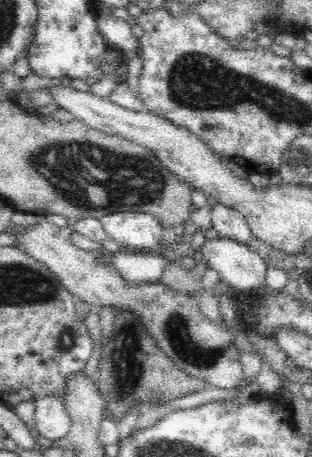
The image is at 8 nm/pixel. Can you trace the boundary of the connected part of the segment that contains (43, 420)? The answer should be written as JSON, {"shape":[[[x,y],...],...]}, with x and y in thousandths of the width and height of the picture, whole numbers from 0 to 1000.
{"shape":[[[183,862],[112,871],[109,875],[109,947],[157,963],[189,963],[202,958],[231,928],[202,877]]]}

